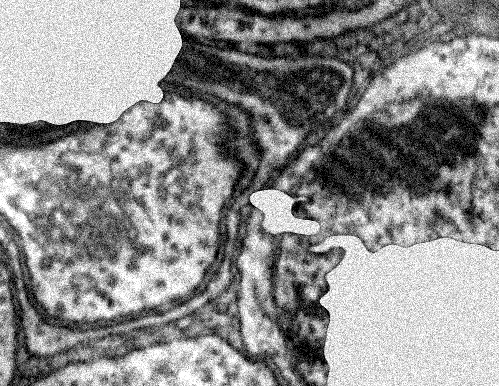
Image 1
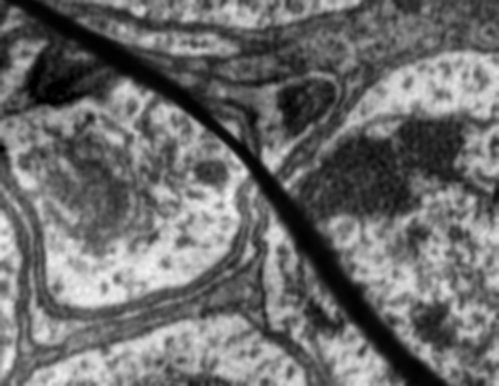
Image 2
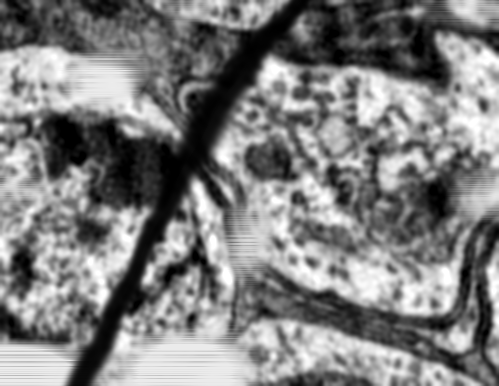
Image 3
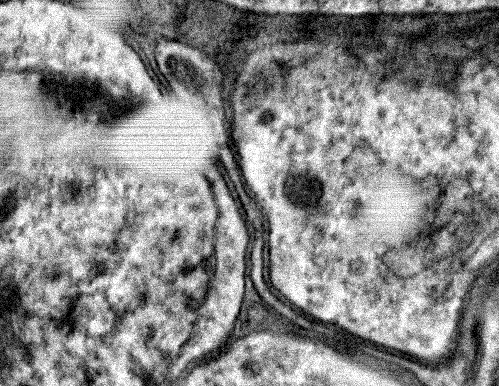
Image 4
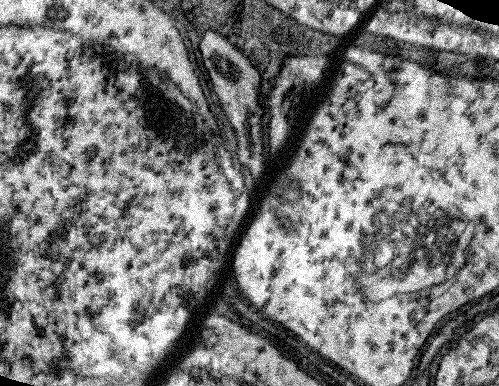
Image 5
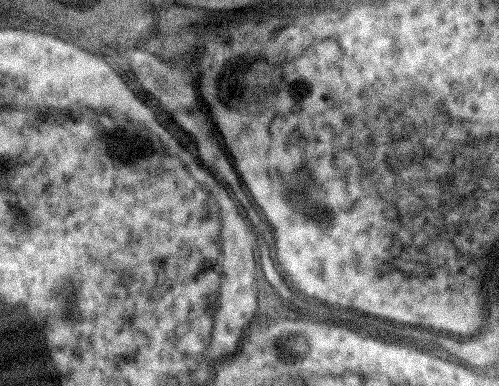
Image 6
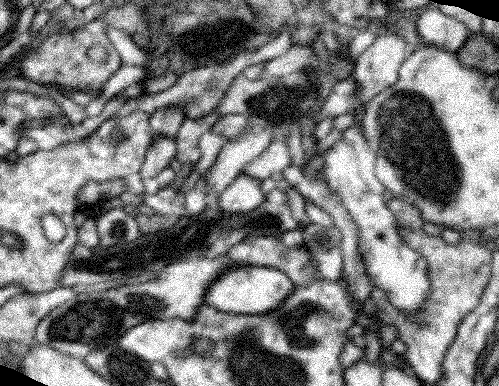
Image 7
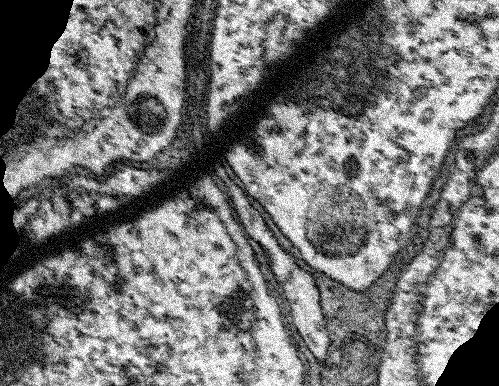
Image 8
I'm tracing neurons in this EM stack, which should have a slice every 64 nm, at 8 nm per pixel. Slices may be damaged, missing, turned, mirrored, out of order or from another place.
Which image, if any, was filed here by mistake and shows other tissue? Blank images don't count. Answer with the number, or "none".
7

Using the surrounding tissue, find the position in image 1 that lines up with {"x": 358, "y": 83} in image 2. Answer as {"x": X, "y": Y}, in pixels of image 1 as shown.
{"x": 372, "y": 68}

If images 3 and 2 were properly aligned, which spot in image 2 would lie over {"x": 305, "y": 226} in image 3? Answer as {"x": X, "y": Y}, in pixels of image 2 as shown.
{"x": 179, "y": 228}

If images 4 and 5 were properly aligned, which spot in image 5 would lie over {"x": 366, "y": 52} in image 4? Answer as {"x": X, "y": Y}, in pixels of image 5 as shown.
{"x": 380, "y": 72}

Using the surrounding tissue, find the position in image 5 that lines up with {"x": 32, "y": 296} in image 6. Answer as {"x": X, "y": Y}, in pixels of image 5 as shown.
{"x": 17, "y": 215}

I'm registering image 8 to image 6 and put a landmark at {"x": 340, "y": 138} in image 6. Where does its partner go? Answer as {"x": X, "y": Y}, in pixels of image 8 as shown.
{"x": 316, "y": 107}

